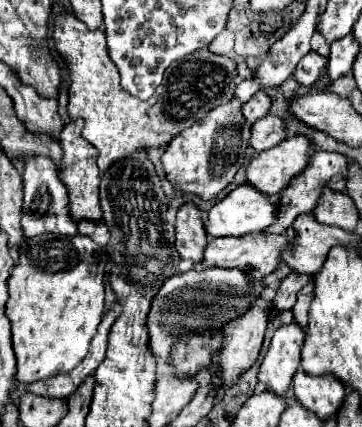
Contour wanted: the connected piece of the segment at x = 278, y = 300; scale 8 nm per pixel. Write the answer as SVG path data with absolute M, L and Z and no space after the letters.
M291 272L285 280L281 280L281 284L277 288L277 294L273 298L275 308L291 308L295 304L297 292L305 284L309 284L309 280L311 280L309 274L299 274L299 272Z

